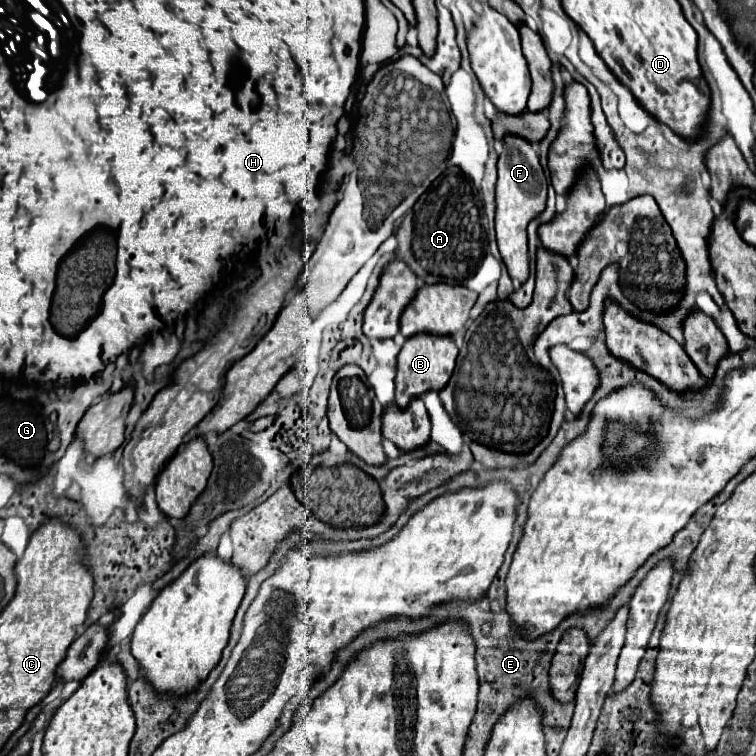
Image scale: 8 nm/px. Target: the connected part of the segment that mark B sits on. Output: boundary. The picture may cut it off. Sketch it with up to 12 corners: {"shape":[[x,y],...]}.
{"shape":[[451,335],[407,337],[395,401],[447,385],[457,361]]}

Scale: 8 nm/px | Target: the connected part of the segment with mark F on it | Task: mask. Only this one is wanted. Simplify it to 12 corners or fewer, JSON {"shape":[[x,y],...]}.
{"shape":[[503,137],[497,245],[509,275],[529,275],[527,223],[545,209],[533,145]]}

